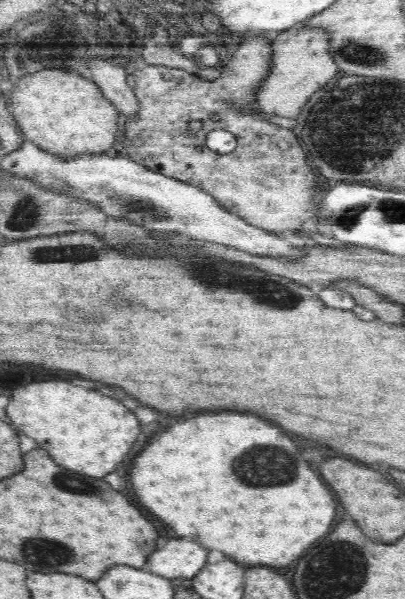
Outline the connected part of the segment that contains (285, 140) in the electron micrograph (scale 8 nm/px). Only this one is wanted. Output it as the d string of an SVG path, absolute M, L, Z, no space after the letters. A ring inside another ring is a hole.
M254 34L254 37L246 37L240 41L232 59L216 80L202 80L183 69L169 68L165 65L149 65L143 70L128 74L127 80L138 98L139 110L138 115L123 121L125 128L123 146L128 157L138 164L159 174L202 188L214 200L218 200L222 208L246 220L250 225L280 235L287 229L294 232L306 230L305 226L304 229L302 226L307 223L311 233L319 223L317 219L319 203L312 201L316 201L314 197L318 197L320 189L312 169L306 163L306 155L290 129L284 129L265 118L260 118L256 113L256 93L262 81L268 77L270 65L272 65L272 39ZM213 113L220 116L217 122L210 119ZM190 121L202 122L201 130L195 135L188 130ZM215 129L225 129L236 136L237 148L232 153L215 153L207 147L206 136Z

